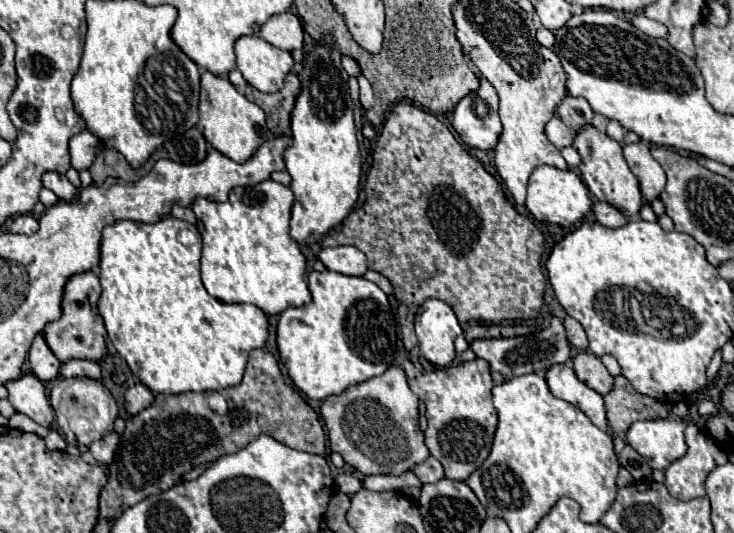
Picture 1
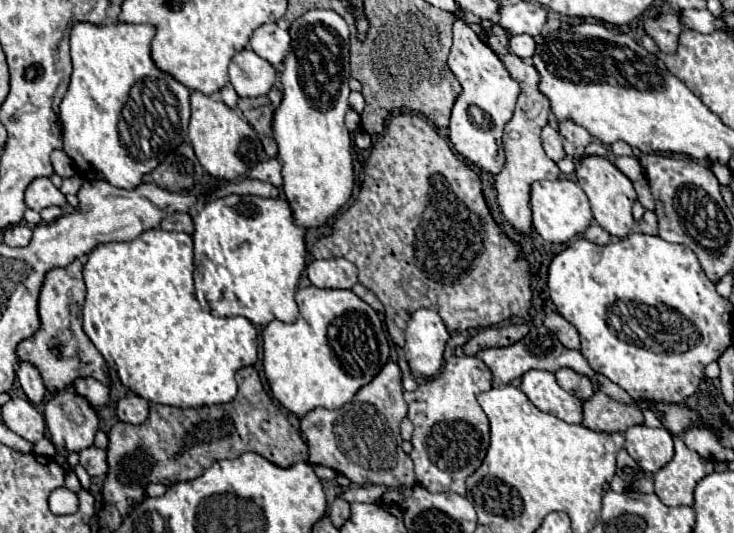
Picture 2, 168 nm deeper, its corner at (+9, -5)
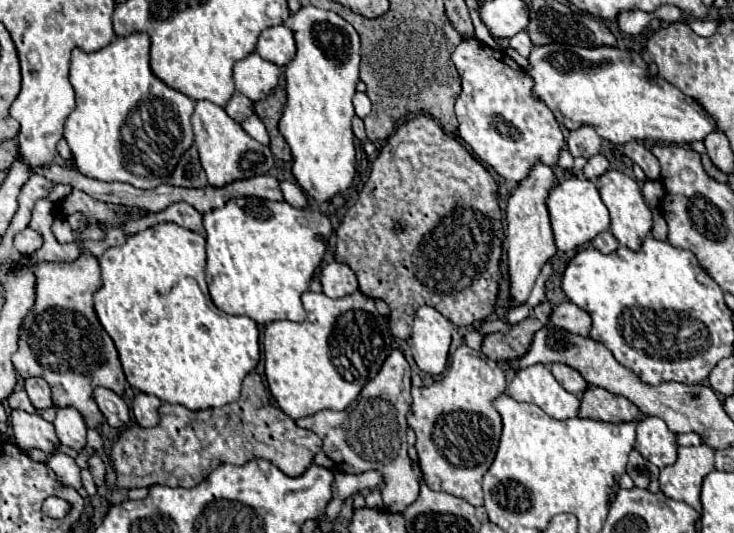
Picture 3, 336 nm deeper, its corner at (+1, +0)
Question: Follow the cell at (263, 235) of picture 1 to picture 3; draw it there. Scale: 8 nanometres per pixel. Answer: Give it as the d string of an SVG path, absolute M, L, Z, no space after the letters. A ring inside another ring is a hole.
M237 197L227 201L221 209L211 209L203 213L203 225L207 231L205 279L217 309L229 315L247 315L257 323L271 323L279 319L307 319L307 313L301 305L301 295L309 289L309 281L315 273L315 267L323 261L327 239L333 231L331 221L323 213L311 209L297 209L287 201L279 203L259 197Z

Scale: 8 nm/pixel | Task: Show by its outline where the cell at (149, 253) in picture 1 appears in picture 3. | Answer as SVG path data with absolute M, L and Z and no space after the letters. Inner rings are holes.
M159 223L99 257L103 285L93 295L95 313L117 347L131 387L193 411L237 401L243 377L261 359L257 323L251 317L227 315L213 304L205 279L206 258L203 235L175 223Z

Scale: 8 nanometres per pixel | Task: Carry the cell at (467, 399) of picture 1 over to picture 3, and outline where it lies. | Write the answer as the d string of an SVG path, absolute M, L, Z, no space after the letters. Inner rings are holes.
M461 345L455 355L451 357L451 365L445 375L435 381L431 387L413 387L413 407L407 415L409 427L413 427L417 435L417 453L419 453L419 467L423 471L423 479L429 489L451 493L469 501L471 505L483 505L483 491L481 491L481 477L491 467L491 461L497 453L499 437L501 437L501 417L491 405L491 401L505 391L505 371L493 359L485 357L481 351L473 351L467 345Z

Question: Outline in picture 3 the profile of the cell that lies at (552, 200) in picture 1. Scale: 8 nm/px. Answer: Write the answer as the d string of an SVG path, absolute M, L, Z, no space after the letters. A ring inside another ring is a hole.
M565 179L547 197L547 209L551 215L551 227L555 235L555 245L559 251L571 251L589 243L597 233L609 229L609 211L603 205L599 191L589 179Z

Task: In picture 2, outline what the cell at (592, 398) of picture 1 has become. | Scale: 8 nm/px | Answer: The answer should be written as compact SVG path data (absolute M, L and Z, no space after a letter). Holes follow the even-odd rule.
M529 370L527 374L521 376L519 388L541 412L553 414L563 422L571 424L579 424L583 420L581 400L565 392L551 372Z

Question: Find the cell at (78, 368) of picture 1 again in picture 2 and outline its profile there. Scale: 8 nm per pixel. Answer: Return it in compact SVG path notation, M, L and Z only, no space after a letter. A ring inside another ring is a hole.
M77 378L73 388L77 394L83 394L83 398L87 398L87 402L91 402L95 408L101 408L109 402L109 388L95 378Z

